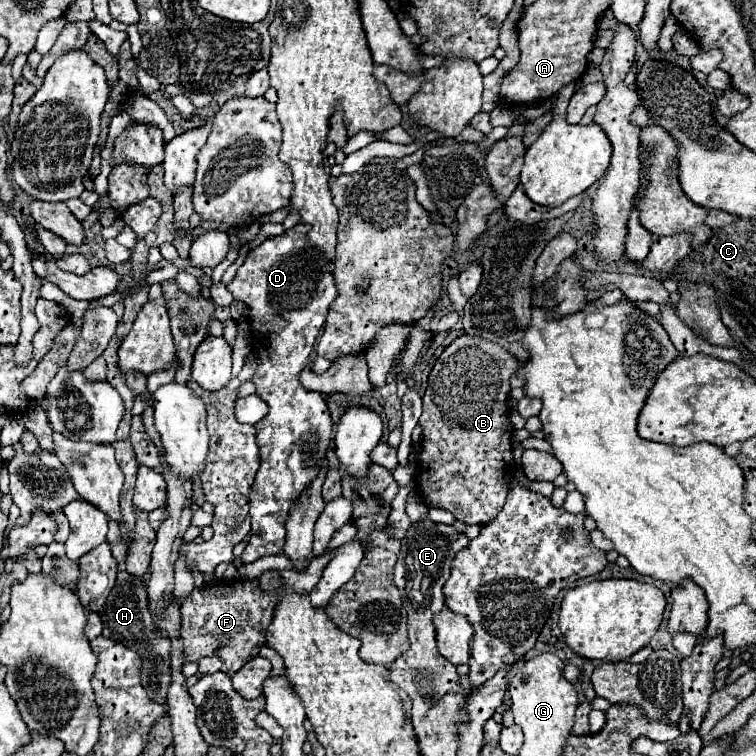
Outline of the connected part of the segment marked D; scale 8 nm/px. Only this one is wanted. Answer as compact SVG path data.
M297 224L253 248L227 290L235 300L249 306L247 320L251 322L253 336L267 338L267 344L261 344L263 348L255 348L259 368L251 378L257 386L257 396L269 406L269 412L255 424L261 466L249 494L251 538L241 554L243 562L255 562L261 556L281 552L291 502L311 484L319 460L331 442L333 422L327 404L319 392L309 392L301 386L299 372L307 366L315 338L337 296L337 288L331 264L307 244L307 226Z

